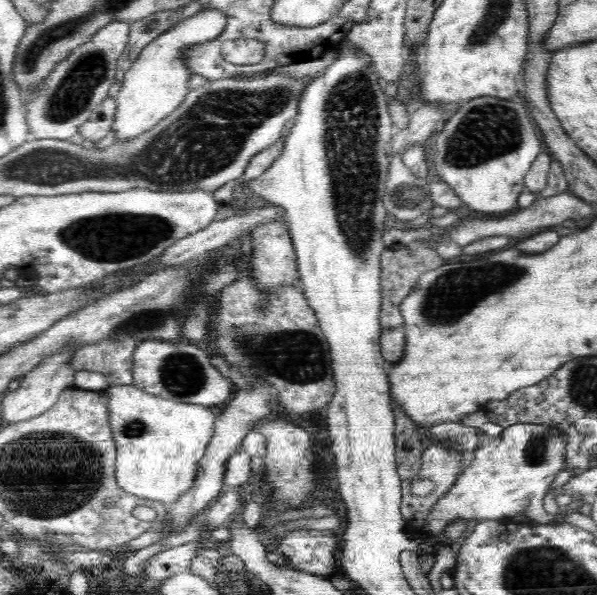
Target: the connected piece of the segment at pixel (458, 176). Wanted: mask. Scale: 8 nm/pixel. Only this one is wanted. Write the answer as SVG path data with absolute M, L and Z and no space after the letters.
M480 96L468 102L460 102L457 110L437 134L434 164L438 179L450 186L460 197L467 210L484 216L510 214L518 209L517 200L525 191L525 176L540 152L540 140L536 137L534 120L519 99L502 99Z

